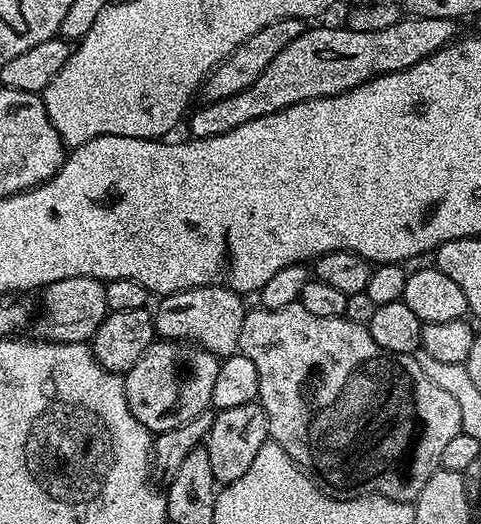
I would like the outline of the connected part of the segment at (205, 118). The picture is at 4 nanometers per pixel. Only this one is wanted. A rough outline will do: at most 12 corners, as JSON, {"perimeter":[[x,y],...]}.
{"perimeter":[[423,16],[307,27],[240,94],[188,116],[199,140],[408,70],[455,39]]}

